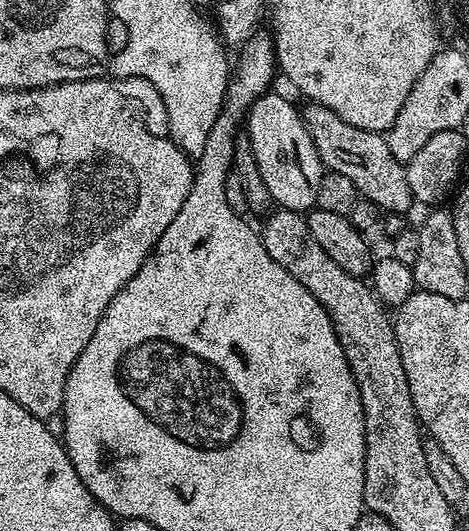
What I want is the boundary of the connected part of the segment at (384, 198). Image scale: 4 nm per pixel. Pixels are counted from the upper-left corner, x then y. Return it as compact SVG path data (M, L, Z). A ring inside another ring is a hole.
M307 101L305 105L301 107L300 113L316 144L323 167L327 171L340 172L340 176L352 180L359 195L377 206L379 211L409 215L410 205L414 206L416 201L408 186L406 167L403 159L392 156L392 148L388 148L385 137L379 131L356 128L356 124L340 120L340 116L336 116L332 108L324 108L324 104Z

